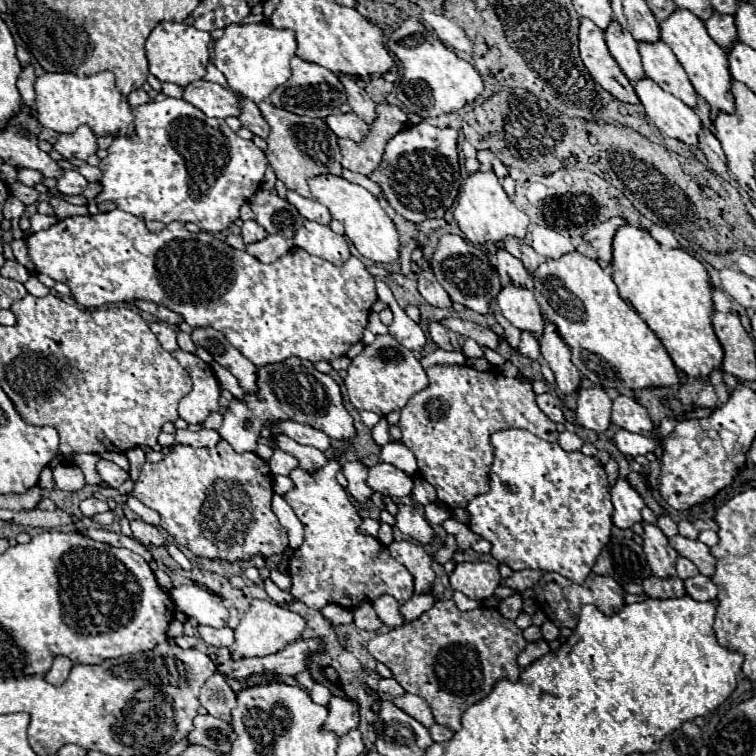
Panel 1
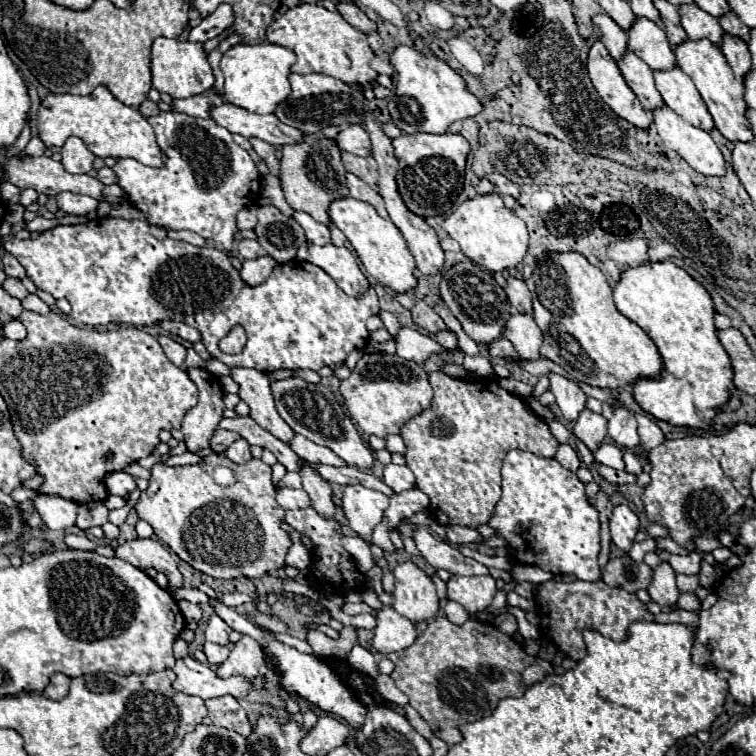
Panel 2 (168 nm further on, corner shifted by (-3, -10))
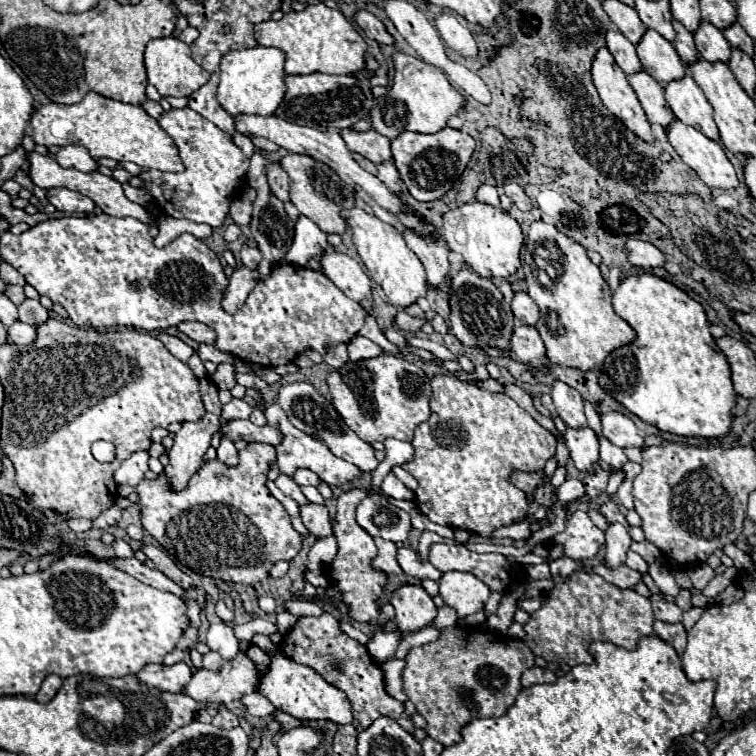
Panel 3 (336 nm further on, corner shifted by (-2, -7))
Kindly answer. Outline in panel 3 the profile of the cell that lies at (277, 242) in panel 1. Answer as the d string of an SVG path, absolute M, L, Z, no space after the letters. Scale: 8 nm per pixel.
M241 267L237 269L231 279L229 279L229 285L223 293L223 309L227 313L237 313L239 307L245 303L247 295L253 291L253 287L257 285L257 271L251 271L247 267Z

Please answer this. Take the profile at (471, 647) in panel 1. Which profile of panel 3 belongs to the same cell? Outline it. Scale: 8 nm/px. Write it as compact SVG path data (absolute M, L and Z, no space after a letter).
M447 627L445 631L441 631L435 643L411 649L405 657L405 663L407 665L403 671L403 691L407 693L409 701L415 705L417 713L425 717L427 735L439 741L441 745L449 747L461 741L461 727L465 727L469 721L477 717L501 717L513 705L515 697L523 689L519 683L521 673L533 667L535 655L521 639L513 639L509 635L501 635L479 627L475 629Z

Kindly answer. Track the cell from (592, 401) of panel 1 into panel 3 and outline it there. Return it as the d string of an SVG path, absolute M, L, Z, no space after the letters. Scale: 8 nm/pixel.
M589 427L579 431L567 429L567 449L571 461L583 473L591 471L593 465L599 461L599 441L595 437L595 431Z

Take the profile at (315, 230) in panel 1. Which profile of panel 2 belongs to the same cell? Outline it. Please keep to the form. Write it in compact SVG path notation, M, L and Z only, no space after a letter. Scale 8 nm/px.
M304 242L298 248L296 258L320 266L348 296L360 296L368 288L368 280L360 272L358 262L348 248L338 248L334 244L316 246L312 242Z

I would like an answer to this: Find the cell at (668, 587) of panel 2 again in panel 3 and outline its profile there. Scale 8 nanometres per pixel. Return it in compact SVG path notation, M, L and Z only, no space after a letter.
M653 595L653 597L651 597L651 605L653 605L653 615L655 615L655 619L665 621L665 623L679 623L679 621L681 621L683 611L681 611L675 603L667 603L667 601L663 601L661 597Z

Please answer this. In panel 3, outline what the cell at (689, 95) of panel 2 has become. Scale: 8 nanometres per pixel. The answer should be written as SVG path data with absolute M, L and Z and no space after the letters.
M683 77L681 81L667 83L665 99L679 121L699 129L713 141L719 141L719 129L713 121L713 107L693 77Z

